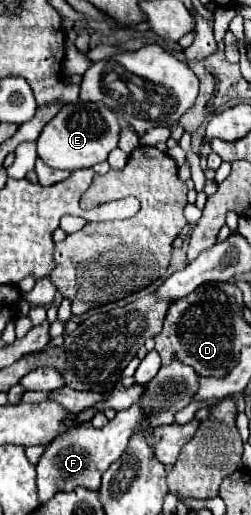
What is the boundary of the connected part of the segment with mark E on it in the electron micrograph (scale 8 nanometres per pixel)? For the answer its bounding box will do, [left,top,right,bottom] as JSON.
[37,102,121,170]

